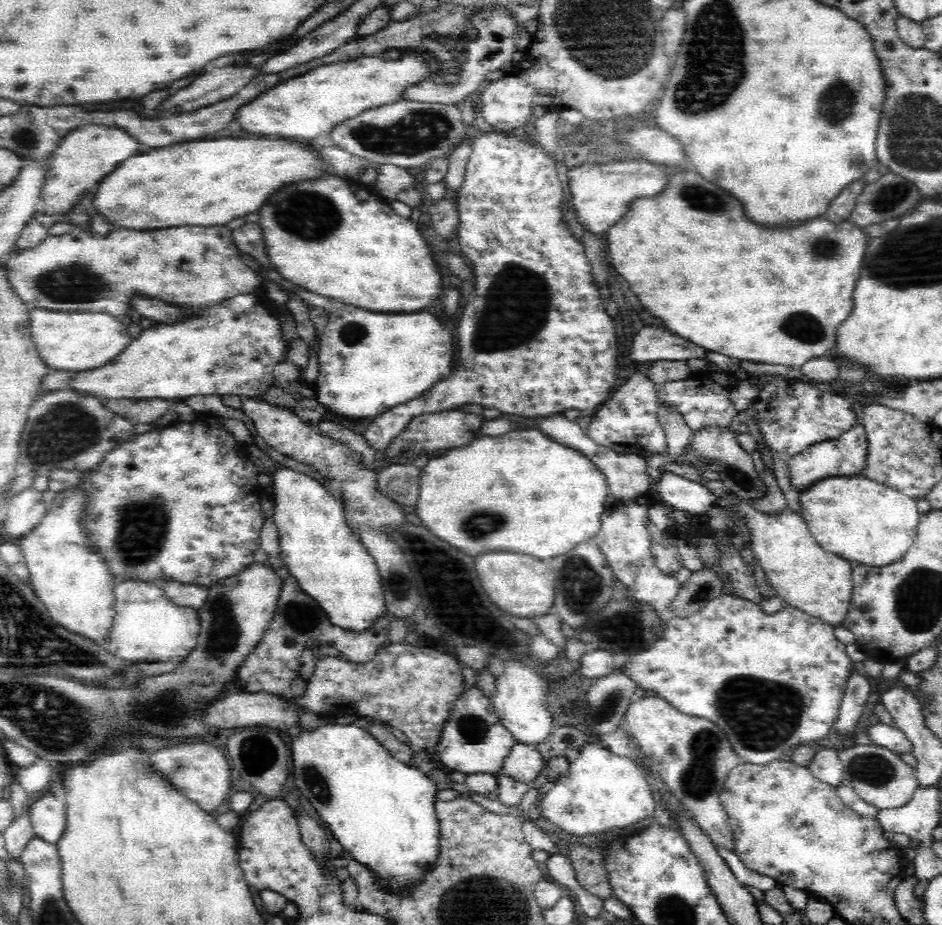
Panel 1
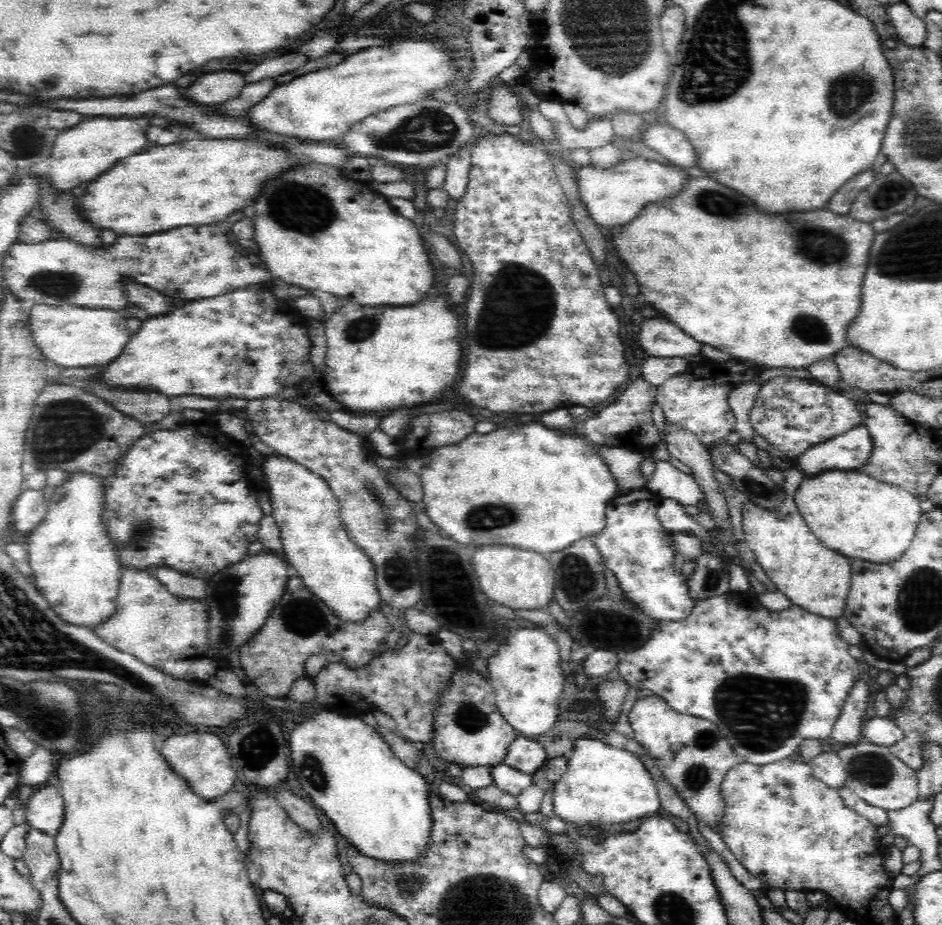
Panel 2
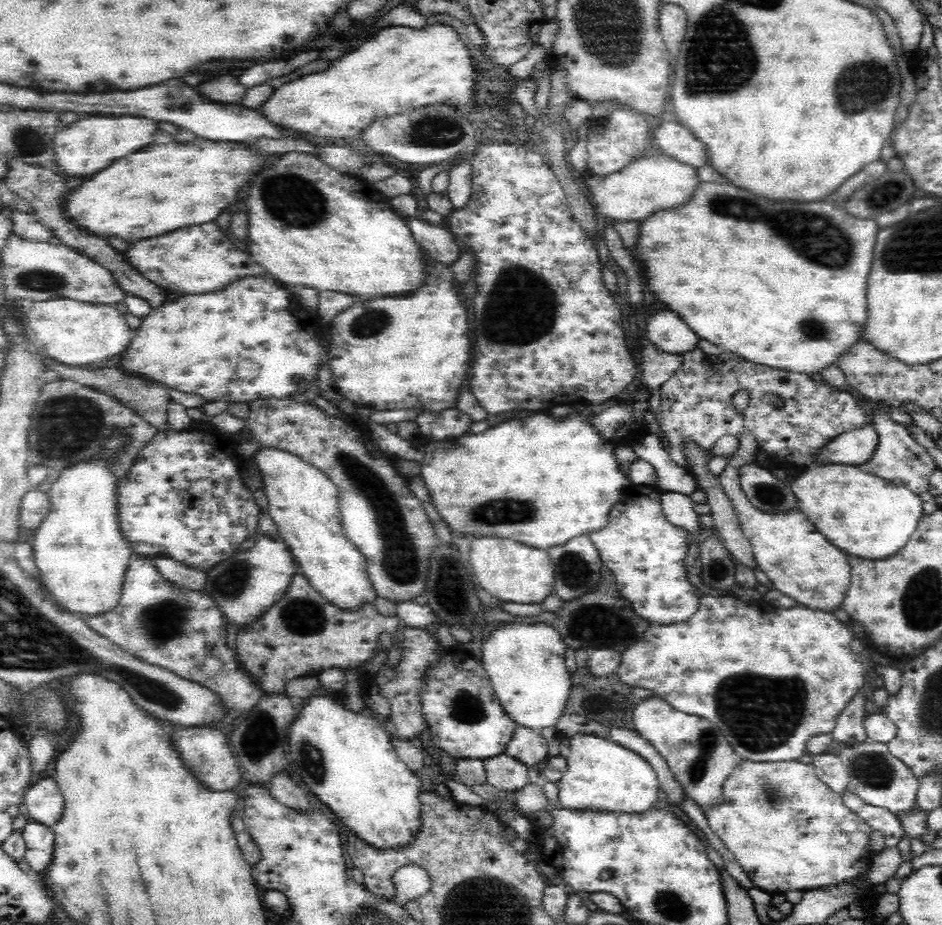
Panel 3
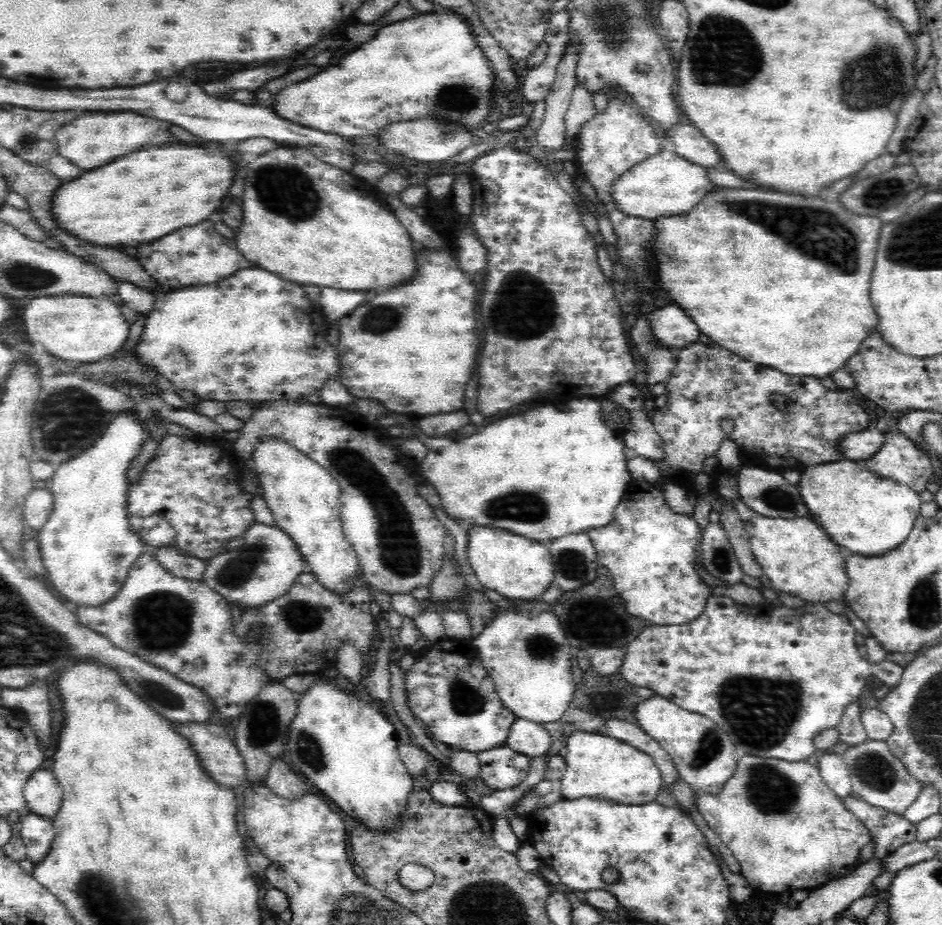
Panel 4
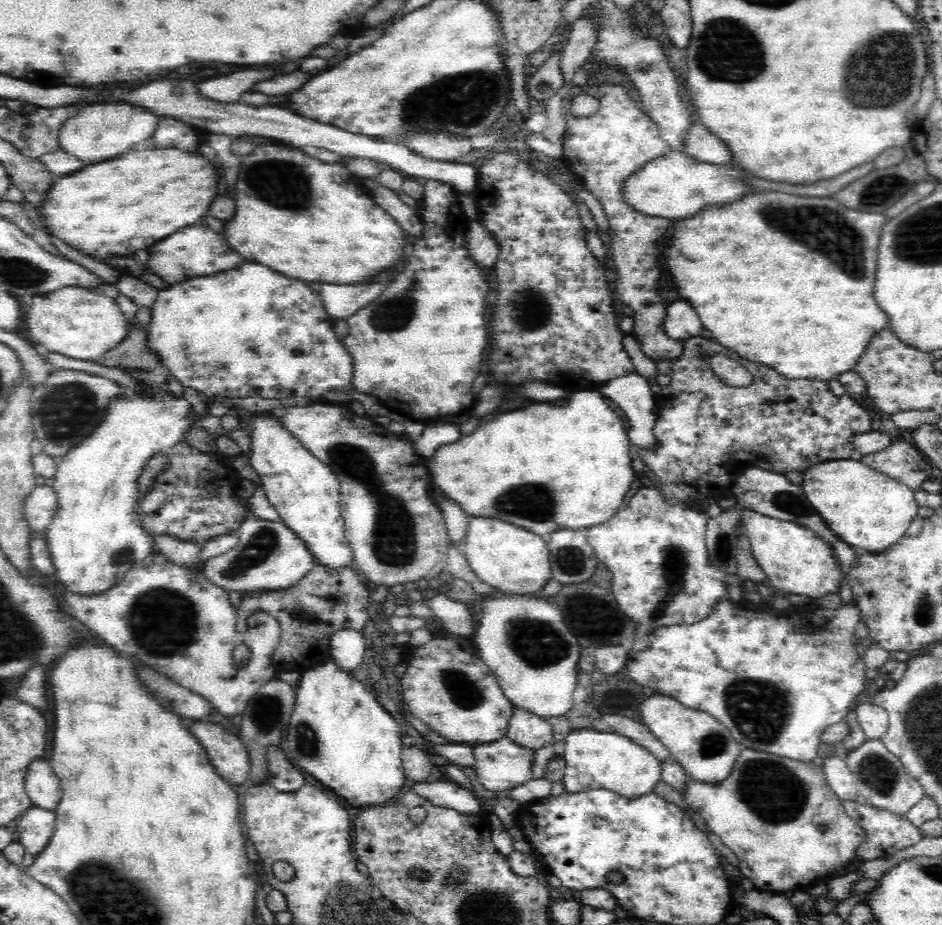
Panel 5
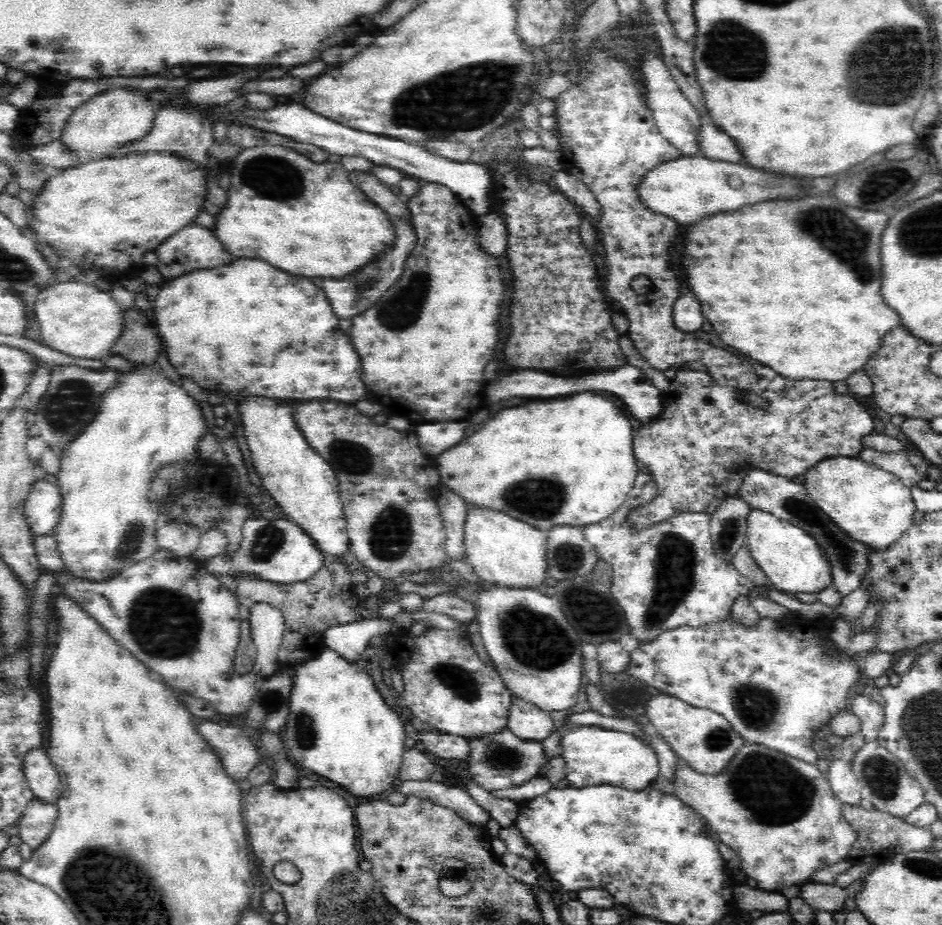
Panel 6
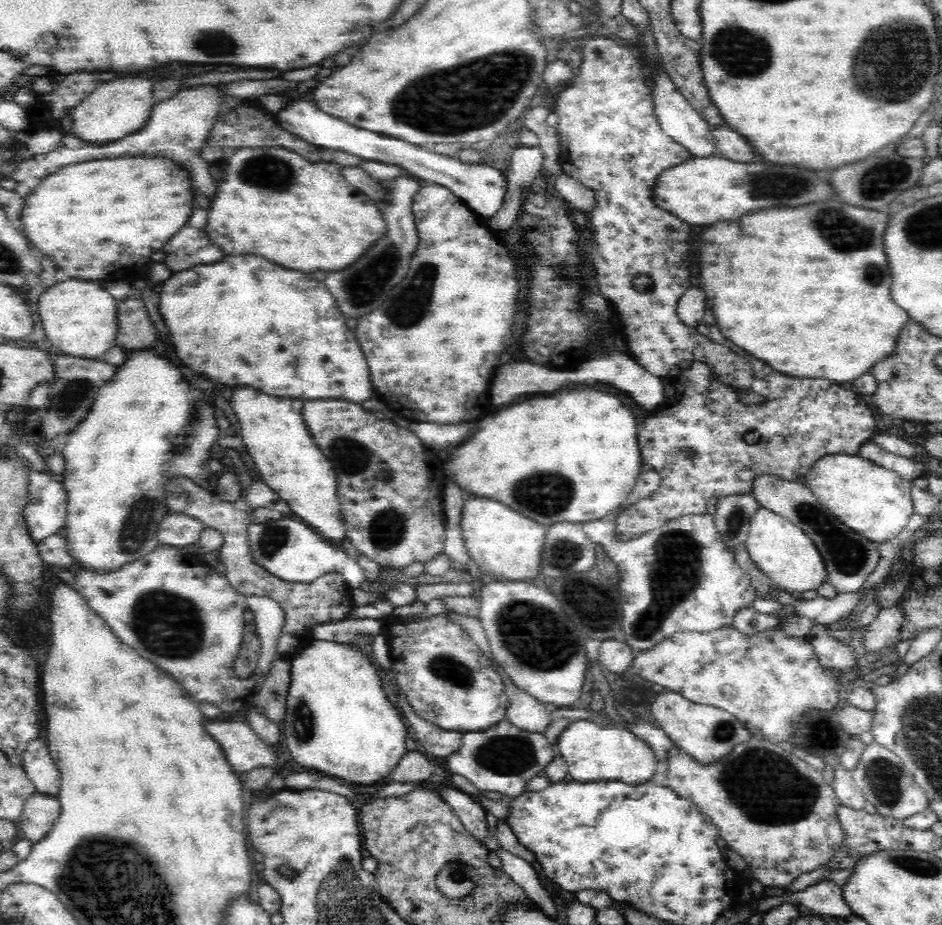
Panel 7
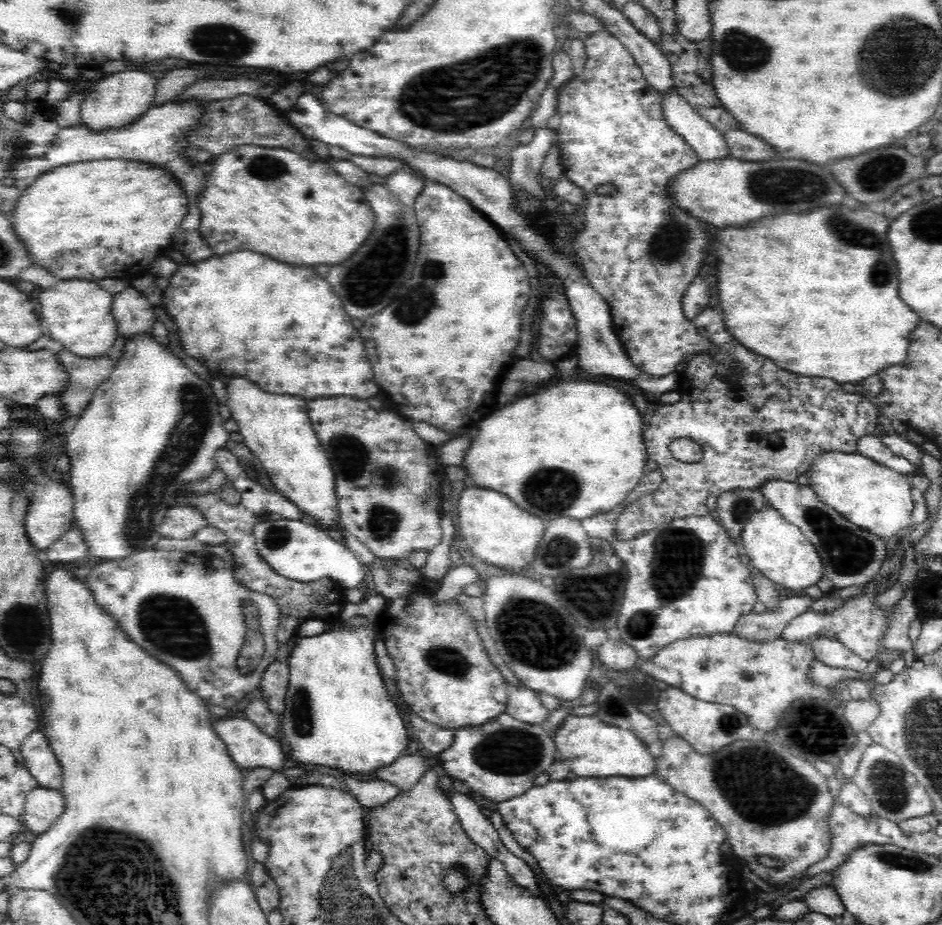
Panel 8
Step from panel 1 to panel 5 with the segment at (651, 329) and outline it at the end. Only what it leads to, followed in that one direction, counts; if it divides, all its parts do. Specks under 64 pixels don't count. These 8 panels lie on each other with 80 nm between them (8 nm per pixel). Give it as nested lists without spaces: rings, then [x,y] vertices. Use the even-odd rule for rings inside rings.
[[[678,300],[667,308],[666,320],[664,320],[664,331],[673,340],[685,341],[700,335],[702,322],[696,314],[696,310],[686,300]]]

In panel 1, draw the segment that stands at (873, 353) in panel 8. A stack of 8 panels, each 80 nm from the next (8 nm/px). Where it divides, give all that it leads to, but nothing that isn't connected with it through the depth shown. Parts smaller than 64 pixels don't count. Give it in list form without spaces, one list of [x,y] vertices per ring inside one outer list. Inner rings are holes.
[[[680,171],[670,175],[666,186],[660,194],[654,196],[642,196],[631,203],[631,210],[624,215],[624,220],[614,224],[606,231],[608,238],[608,250],[610,250],[610,262],[612,266],[626,278],[626,282],[632,286],[634,294],[638,296],[640,304],[648,308],[650,314],[658,316],[666,328],[676,332],[678,336],[684,336],[692,340],[698,346],[704,346],[708,351],[720,352],[732,358],[749,360],[752,362],[765,362],[768,364],[783,364],[784,366],[802,366],[811,358],[830,354],[831,347],[835,344],[835,335],[838,326],[850,316],[854,298],[854,286],[859,280],[862,271],[864,254],[868,247],[867,233],[861,226],[854,225],[849,219],[846,222],[831,222],[824,216],[813,218],[814,222],[794,225],[793,229],[763,229],[762,225],[756,225],[742,214],[742,206],[738,206],[736,198],[730,198],[726,190],[718,188],[718,185],[704,179],[695,171]],[[772,274],[778,276],[778,280],[772,280]]]

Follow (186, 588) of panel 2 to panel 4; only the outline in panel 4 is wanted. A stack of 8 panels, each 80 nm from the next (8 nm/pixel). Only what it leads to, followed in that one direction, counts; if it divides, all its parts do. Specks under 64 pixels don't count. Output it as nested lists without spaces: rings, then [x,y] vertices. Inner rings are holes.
[[[158,548],[153,550],[155,560],[171,576],[194,582],[202,581],[207,561],[197,560],[191,556],[183,556],[172,548]]]

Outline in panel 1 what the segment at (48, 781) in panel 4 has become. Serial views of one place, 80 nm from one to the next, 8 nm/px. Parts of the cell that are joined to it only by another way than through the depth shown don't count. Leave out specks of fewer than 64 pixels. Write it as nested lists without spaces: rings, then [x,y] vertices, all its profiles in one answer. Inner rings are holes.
[[[46,793],[29,809],[35,836],[50,844],[57,844],[67,827],[66,807],[60,797],[56,797],[54,793]]]

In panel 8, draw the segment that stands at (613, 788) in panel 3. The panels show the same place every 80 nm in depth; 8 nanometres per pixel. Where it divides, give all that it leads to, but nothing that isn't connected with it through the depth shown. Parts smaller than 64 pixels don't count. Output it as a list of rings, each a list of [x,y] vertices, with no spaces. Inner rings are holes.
[[[570,716],[552,735],[558,757],[570,763],[571,777],[638,779],[656,773],[655,757],[640,737],[630,730],[606,724],[596,716]]]

